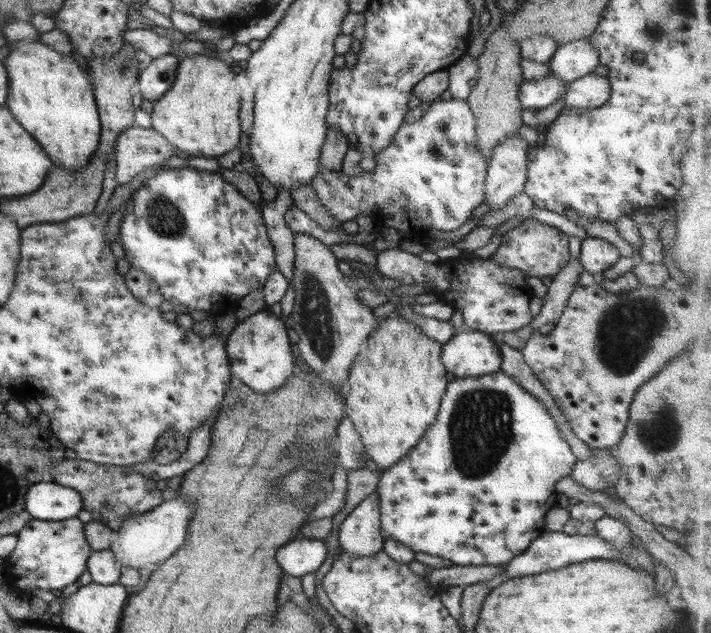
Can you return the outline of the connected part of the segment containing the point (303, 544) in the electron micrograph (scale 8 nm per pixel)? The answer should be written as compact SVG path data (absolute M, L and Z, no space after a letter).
M302 536L299 538L300 540L284 544L276 552L276 560L286 574L300 579L306 574L316 572L324 564L324 560L328 556L328 548L324 541Z

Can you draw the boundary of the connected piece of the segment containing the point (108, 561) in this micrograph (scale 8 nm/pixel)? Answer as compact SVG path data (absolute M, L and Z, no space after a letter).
M110 549L94 550L88 557L86 568L91 574L92 583L104 586L119 583L122 565L114 558L114 552Z

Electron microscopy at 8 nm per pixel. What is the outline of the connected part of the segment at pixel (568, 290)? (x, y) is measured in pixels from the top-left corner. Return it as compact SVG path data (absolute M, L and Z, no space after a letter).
M571 258L569 262L553 278L547 280L547 294L543 298L540 314L528 324L532 334L540 333L539 328L546 323L555 323L567 306L570 294L576 289L580 274L584 268L579 258Z

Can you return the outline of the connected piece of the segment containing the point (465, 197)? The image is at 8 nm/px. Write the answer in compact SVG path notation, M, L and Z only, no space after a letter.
M453 97L450 100L438 99L432 101L429 108L423 112L420 120L412 123L402 122L402 126L398 128L398 132L394 134L392 142L388 146L384 146L384 150L380 150L377 155L374 156L376 160L376 167L371 172L362 171L360 175L346 175L344 171L338 172L325 169L324 173L319 173L312 179L311 186L320 200L320 204L340 222L348 222L348 220L355 220L358 214L362 212L368 212L374 220L374 224L380 229L394 228L406 239L419 239L421 236L426 236L426 230L429 228L436 228L436 230L442 230L442 232L452 232L452 230L458 230L466 221L472 217L472 212L484 202L484 180L486 178L486 170L488 168L488 160L480 153L480 149L476 147L476 117L470 108L470 105L464 100L456 100Z

